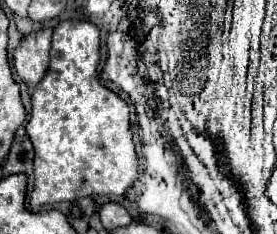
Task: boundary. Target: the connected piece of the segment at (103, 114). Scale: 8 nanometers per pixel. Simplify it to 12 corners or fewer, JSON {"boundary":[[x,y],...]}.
{"boundary":[[99,28],[53,30],[33,88],[31,210],[121,196],[129,106],[97,76]]}

